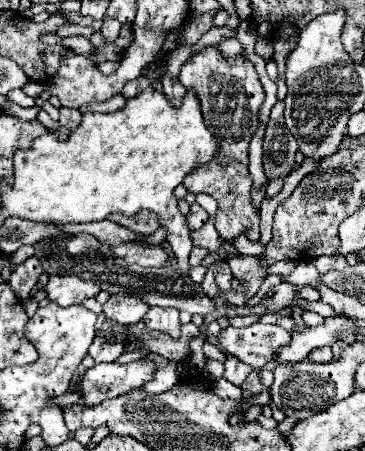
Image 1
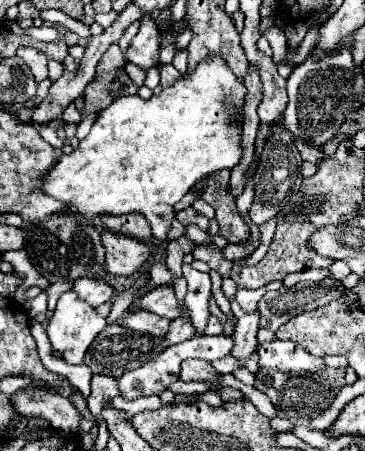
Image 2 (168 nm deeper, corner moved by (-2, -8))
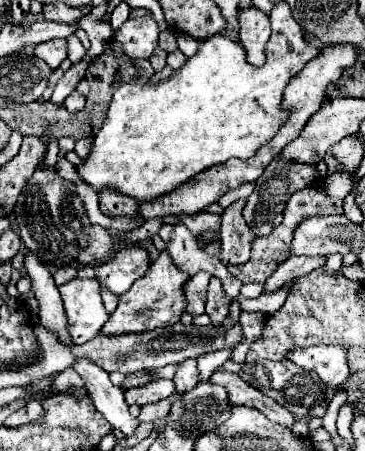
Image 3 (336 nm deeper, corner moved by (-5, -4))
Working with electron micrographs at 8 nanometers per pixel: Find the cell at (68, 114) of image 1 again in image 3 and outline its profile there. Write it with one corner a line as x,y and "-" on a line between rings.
75,90
67,100
65,100
65,104
63,104
69,112
79,112
79,110
83,110
83,106
85,106
85,98

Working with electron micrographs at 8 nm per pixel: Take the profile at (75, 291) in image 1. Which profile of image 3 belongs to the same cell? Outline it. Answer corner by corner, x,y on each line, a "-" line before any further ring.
123,248
121,258
117,254
113,260
95,266
99,286
117,296
127,292
127,288
131,288
131,284
141,278
147,270
149,254
143,248

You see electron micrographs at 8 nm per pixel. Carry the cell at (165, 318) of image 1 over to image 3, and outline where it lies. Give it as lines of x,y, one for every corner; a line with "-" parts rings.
161,252
159,258
153,262
153,266
147,270
147,274
143,278
139,278
137,282
133,282
133,286
125,294
121,294
115,314
109,316
109,320
105,322
101,332
107,332
107,334
147,332
157,326
167,328
167,326
179,322
179,318
183,314
183,296
179,296
179,284
183,284
183,280
187,280
187,276
189,274
183,274
181,270
177,270
177,266
173,264
173,260
167,252

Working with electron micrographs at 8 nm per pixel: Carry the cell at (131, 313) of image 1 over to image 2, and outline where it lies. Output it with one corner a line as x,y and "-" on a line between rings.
160,286
156,290
152,290
150,294
144,294
140,298
134,300
134,306
146,308
162,318
174,320
174,318
188,318
188,308
184,308
184,302
180,302
174,294
172,286

